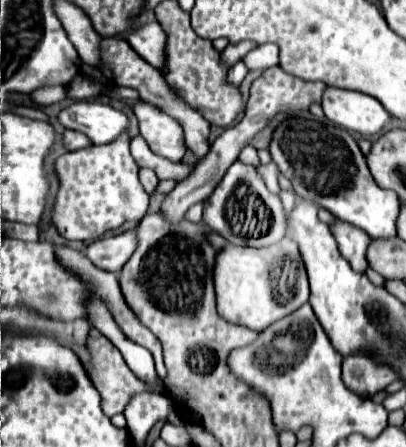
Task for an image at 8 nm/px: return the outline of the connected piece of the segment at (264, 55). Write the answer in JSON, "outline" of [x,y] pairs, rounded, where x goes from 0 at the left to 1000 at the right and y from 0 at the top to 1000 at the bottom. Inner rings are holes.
{"outline":[[[645,98],[626,112],[616,112],[596,134],[611,157],[660,157],[685,143],[685,103],[680,98]]]}

